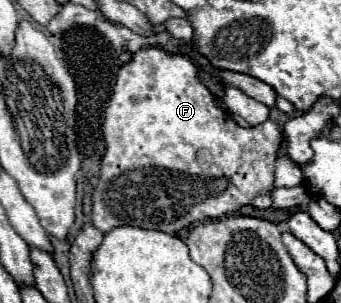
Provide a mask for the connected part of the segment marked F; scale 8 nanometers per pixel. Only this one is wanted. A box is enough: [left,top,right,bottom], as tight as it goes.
[91,47,281,233]

